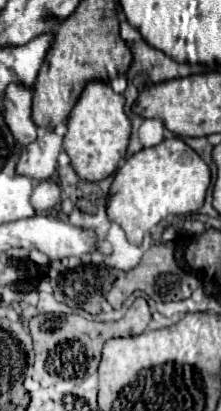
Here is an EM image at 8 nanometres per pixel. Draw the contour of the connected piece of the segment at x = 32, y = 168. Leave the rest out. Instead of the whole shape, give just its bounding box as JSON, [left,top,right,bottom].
[18,131,62,179]

